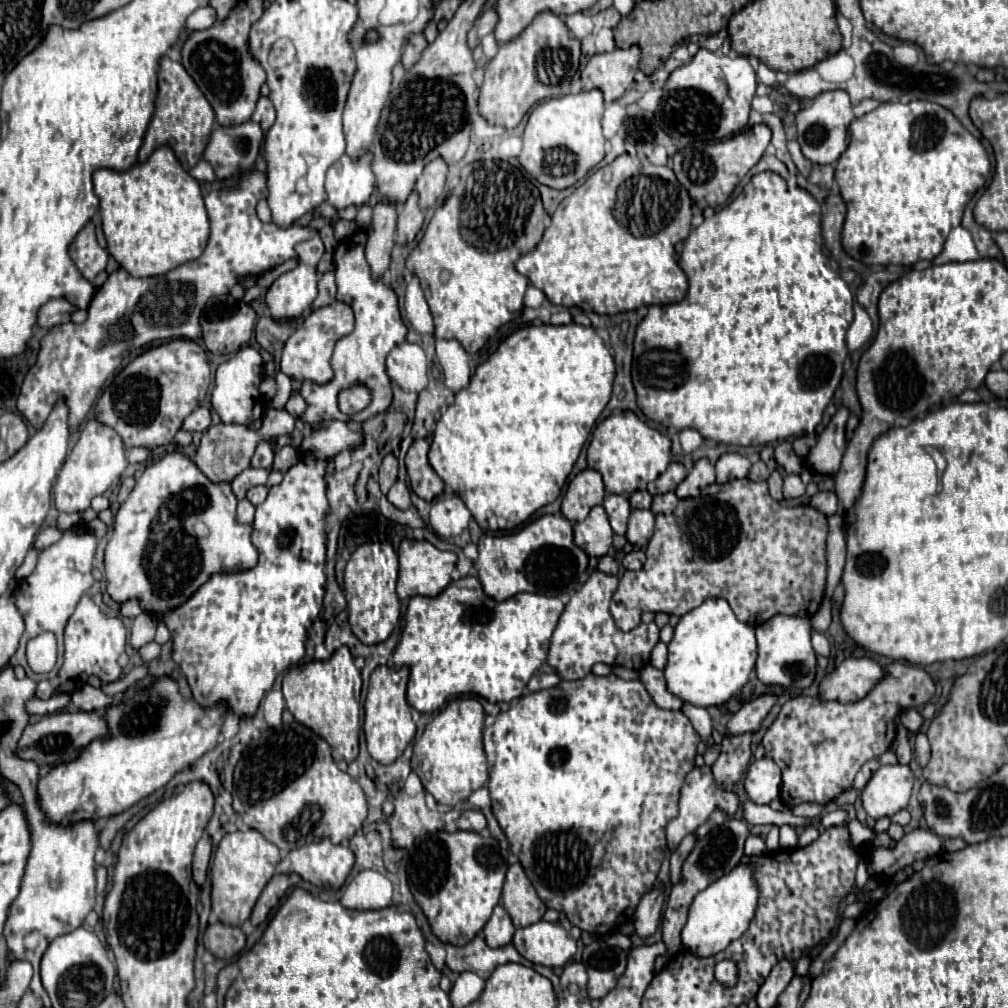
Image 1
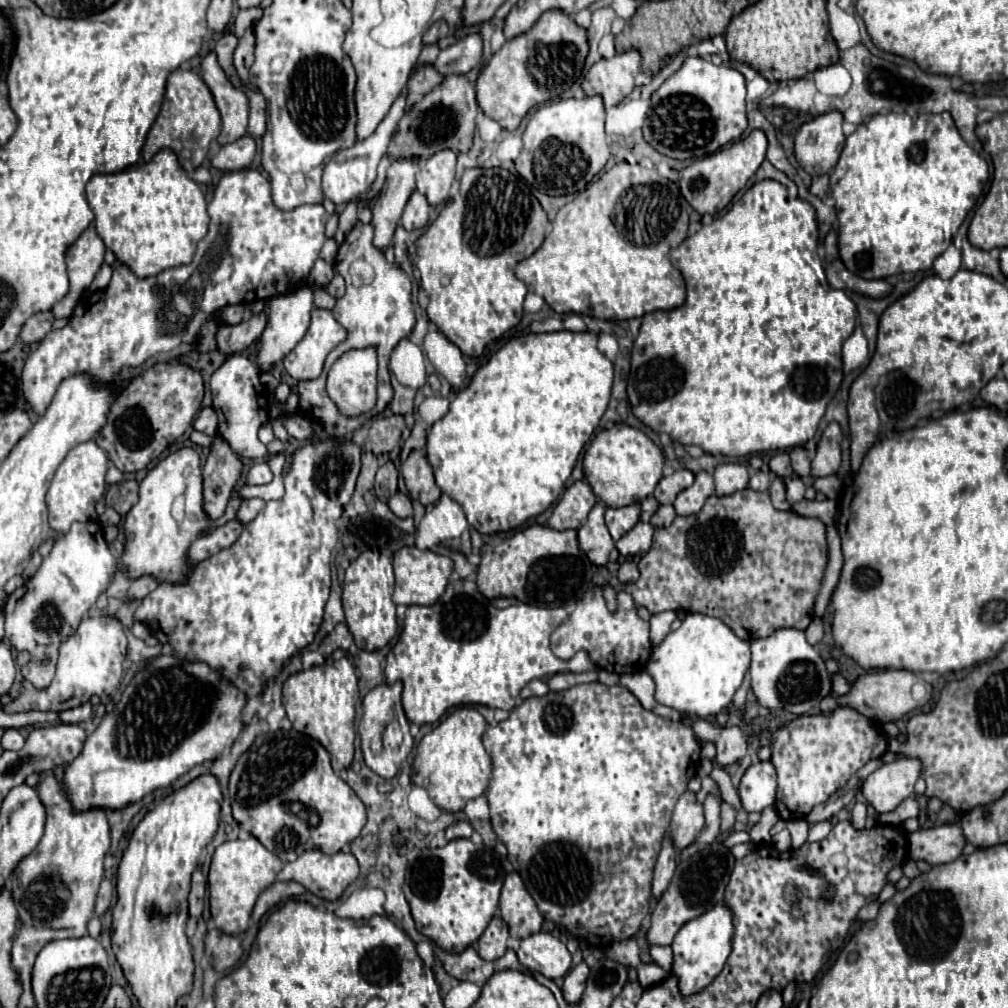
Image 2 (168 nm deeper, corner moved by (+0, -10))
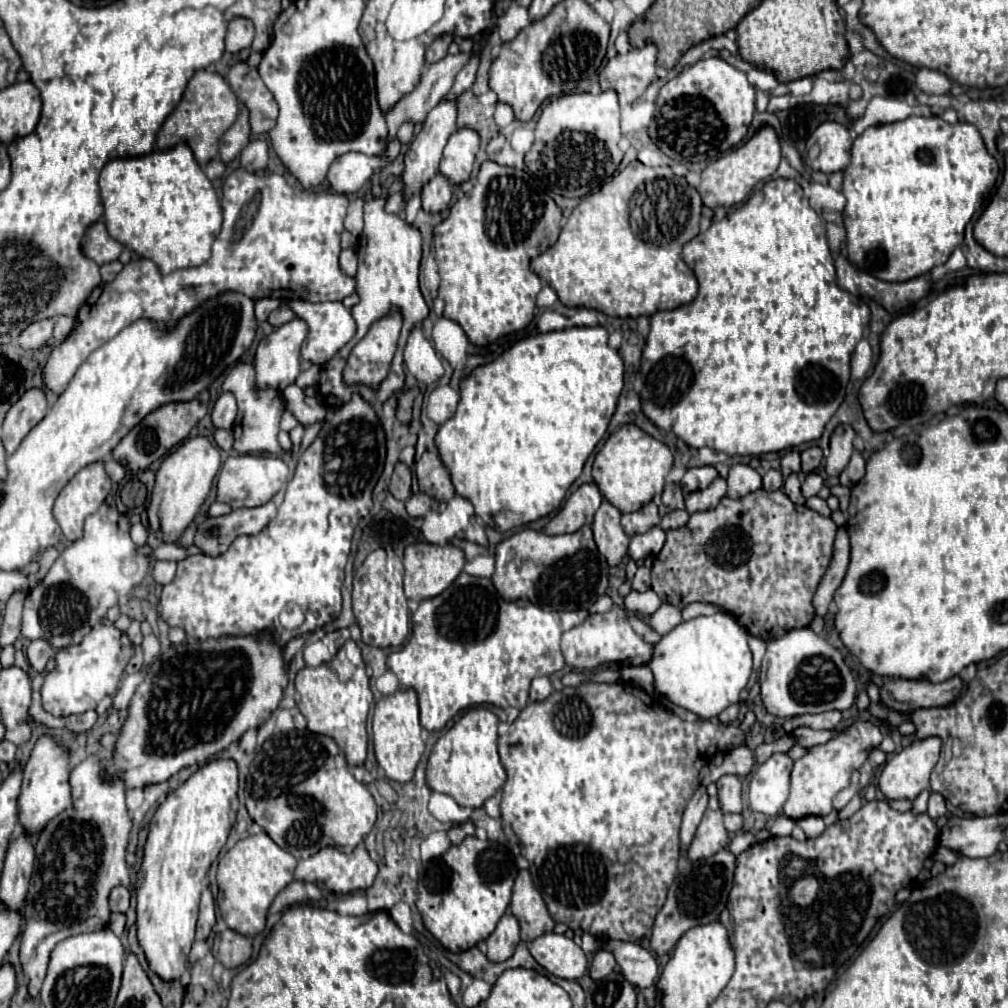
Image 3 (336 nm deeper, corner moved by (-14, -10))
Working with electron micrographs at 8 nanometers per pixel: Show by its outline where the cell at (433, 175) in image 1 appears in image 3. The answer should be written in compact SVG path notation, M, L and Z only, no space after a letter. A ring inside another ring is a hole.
M460 129L454 133L442 153L440 173L452 183L460 185L472 173L472 165L480 147L480 137L472 129Z

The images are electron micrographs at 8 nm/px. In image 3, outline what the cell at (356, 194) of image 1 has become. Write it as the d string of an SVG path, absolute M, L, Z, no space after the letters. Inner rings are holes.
M398 139L388 141L386 151L382 155L374 157L364 157L362 153L344 153L340 155L330 171L328 171L328 181L336 193L356 193L368 183L374 175L378 175L384 167L388 167L400 153L402 143Z

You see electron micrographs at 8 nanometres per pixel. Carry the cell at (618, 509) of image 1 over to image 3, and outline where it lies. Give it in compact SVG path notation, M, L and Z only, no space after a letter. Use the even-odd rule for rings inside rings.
M648 503L640 511L622 515L622 527L628 537L642 533L642 531L648 531L650 527L654 527L658 523L660 523L660 517L658 517L658 507L654 503Z

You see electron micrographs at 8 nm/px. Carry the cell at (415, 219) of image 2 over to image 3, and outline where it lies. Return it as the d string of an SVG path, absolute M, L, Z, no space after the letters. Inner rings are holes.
M440 173L422 189L422 209L426 213L440 213L448 209L450 199L452 199L452 185Z

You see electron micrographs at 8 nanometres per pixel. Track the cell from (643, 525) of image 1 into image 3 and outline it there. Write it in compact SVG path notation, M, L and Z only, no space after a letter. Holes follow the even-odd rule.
M652 527L650 531L646 533L640 533L640 535L634 535L630 539L630 549L628 549L628 555L638 561L638 559L646 559L650 555L658 555L660 549L664 547L664 541L666 541L666 533L660 529L660 527Z

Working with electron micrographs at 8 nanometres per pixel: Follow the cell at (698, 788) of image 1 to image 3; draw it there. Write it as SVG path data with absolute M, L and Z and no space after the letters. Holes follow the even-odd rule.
M706 809L704 817L698 825L698 831L694 835L694 841L688 849L688 857L694 859L704 859L710 855L716 855L728 845L728 831L724 827L724 815L720 809L712 811Z

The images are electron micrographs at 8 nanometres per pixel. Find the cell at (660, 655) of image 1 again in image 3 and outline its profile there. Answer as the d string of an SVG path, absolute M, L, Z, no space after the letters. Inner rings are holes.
M664 603L654 615L650 615L650 627L654 631L658 631L660 635L666 635L670 633L678 623L682 621L680 617L680 611L668 603Z

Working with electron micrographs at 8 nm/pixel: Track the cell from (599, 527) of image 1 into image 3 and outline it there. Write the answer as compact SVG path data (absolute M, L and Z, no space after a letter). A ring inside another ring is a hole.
M606 499L594 515L594 541L598 545L598 551L606 557L608 565L618 565L626 555L630 543L630 537L620 525L620 515L622 513Z

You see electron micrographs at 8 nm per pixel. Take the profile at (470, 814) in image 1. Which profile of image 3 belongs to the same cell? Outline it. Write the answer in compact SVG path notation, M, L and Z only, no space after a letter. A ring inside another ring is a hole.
M466 821L466 823L460 823L460 825L454 825L454 827L448 831L448 839L452 841L452 845L462 843L468 835L474 835L474 823L472 823L472 821Z

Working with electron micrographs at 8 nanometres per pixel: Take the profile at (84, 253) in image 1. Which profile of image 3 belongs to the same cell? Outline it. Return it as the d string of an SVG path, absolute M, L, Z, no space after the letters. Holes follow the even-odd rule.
M104 221L94 223L94 225L86 231L84 241L82 241L82 251L84 251L84 255L86 255L88 259L92 259L94 263L98 263L98 265L116 261L118 255L122 253L122 249L124 249L124 247L108 235Z

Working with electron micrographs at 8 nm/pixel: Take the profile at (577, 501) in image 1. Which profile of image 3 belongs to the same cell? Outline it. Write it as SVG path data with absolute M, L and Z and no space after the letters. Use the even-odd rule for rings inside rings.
M596 483L580 485L566 505L556 513L556 517L546 525L546 533L560 535L560 533L574 533L584 525L592 525L594 513L602 503L602 493Z

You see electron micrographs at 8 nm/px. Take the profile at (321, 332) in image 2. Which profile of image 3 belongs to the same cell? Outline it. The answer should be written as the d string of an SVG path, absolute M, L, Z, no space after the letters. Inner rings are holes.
M296 299L296 301L288 301L288 307L308 323L310 331L304 339L304 345L302 345L302 359L304 361L310 361L310 363L316 363L316 365L324 365L328 363L354 335L356 335L356 323L350 315L350 311L340 303L340 301L326 301L326 303L310 303L310 301L302 301L302 299Z

